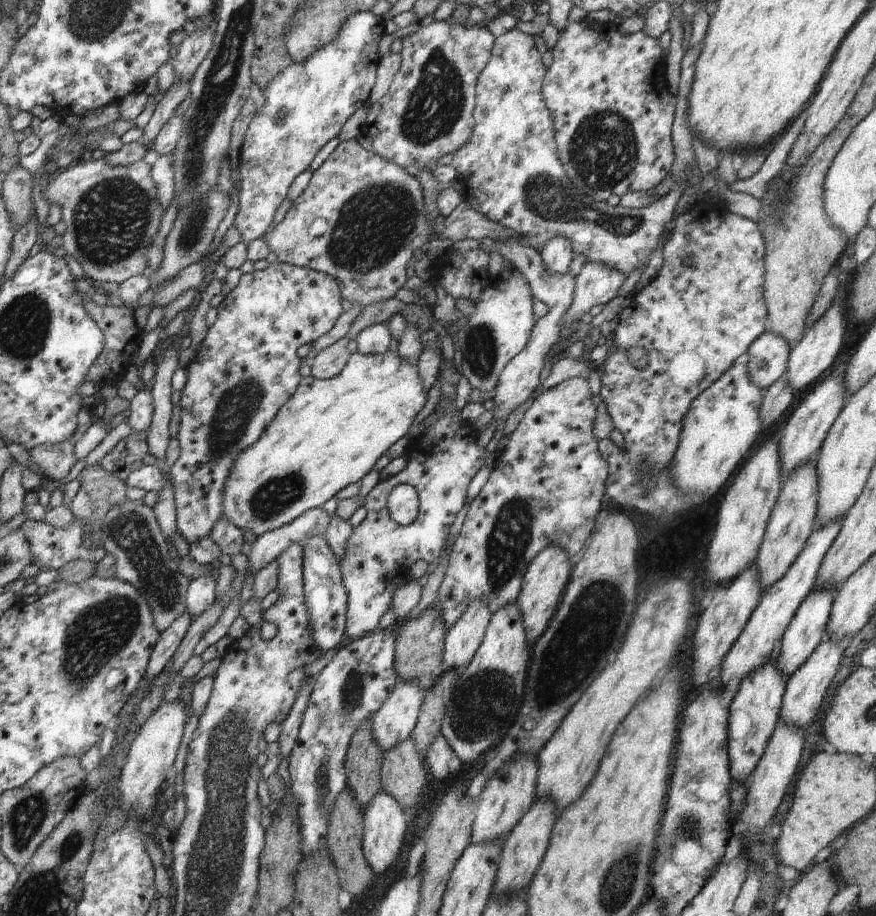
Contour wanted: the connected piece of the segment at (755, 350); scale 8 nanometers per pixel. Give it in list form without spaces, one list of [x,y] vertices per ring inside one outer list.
[[[769,330],[764,331],[748,347],[744,357],[752,376],[750,380],[760,390],[770,388],[776,380],[787,372],[790,350],[791,347],[782,336]]]

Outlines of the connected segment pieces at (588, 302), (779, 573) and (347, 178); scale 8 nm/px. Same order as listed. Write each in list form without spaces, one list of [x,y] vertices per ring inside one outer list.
[[[585,262],[576,277],[574,300],[568,306],[568,312],[564,314],[564,324],[560,330],[562,338],[570,334],[571,325],[575,322],[580,323],[582,316],[590,312],[593,306],[606,306],[612,298],[618,296],[618,290],[625,280],[622,272],[610,266],[602,266],[598,262]]]
[[[810,460],[794,468],[790,476],[783,481],[780,496],[770,513],[758,558],[753,563],[760,578],[763,593],[770,586],[774,586],[780,578],[784,578],[786,571],[802,552],[806,540],[814,529],[816,504],[818,504],[818,474],[816,474],[815,460]]]
[[[356,139],[339,142],[323,164],[312,173],[307,188],[292,201],[282,222],[276,226],[270,225],[263,237],[277,256],[278,262],[329,274],[339,284],[344,300],[361,309],[394,298],[409,277],[411,271],[408,269],[408,262],[414,250],[425,249],[431,240],[444,238],[454,244],[466,238],[481,241],[488,237],[494,238],[495,242],[518,240],[524,245],[526,243],[515,230],[508,230],[502,224],[472,210],[468,201],[462,201],[449,218],[438,216],[429,221],[418,179],[397,164],[384,160],[374,151],[365,150]]]

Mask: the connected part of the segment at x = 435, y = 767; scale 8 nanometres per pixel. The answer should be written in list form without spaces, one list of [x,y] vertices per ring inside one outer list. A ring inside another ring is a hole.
[[[442,733],[436,735],[436,740],[430,743],[423,757],[426,769],[438,780],[458,774],[462,768],[462,762],[458,760]]]

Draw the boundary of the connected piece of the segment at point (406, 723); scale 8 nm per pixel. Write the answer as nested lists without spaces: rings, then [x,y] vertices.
[[[397,680],[392,694],[371,719],[372,738],[384,753],[413,735],[425,694],[416,682]]]

